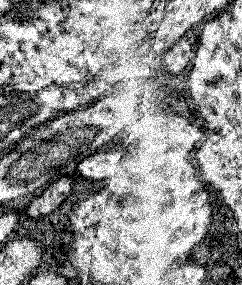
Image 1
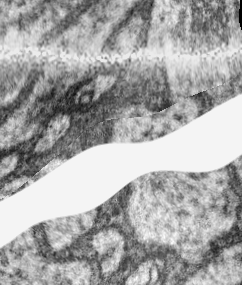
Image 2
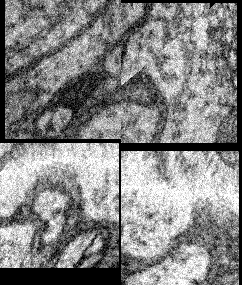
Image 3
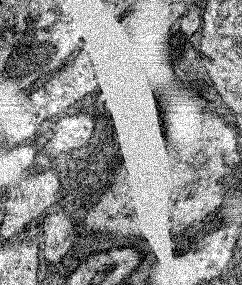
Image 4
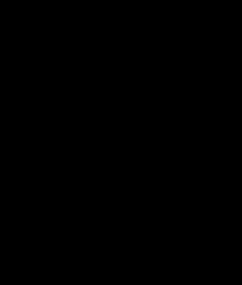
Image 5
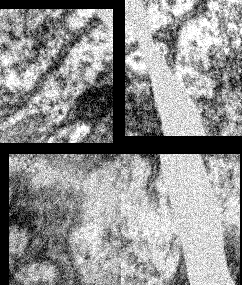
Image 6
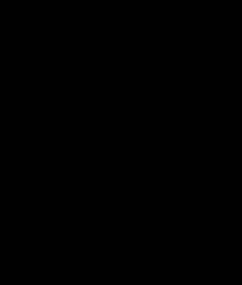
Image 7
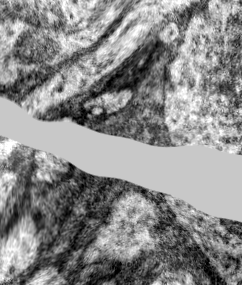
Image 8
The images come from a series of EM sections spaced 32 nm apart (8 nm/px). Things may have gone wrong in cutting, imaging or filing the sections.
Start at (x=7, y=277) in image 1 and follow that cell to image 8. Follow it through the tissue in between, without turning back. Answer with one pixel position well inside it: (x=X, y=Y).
(x=9, y=262)

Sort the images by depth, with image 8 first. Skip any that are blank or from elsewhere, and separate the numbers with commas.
8, 4, 2, 6, 3, 1

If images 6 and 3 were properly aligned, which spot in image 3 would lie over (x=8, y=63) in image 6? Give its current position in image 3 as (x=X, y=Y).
(x=11, y=42)

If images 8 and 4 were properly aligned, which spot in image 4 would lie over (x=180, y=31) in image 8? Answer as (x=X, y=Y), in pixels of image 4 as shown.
(x=200, y=17)

